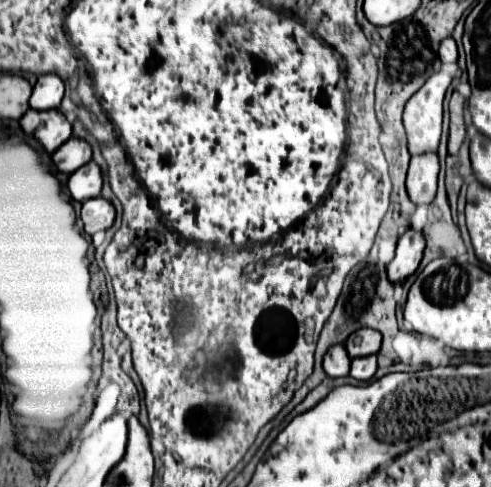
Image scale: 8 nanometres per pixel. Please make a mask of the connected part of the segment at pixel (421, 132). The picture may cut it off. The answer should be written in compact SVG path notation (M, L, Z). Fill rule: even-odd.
M435 73L407 101L403 125L407 133L407 149L411 155L437 151L443 121L443 97L451 83L449 73Z

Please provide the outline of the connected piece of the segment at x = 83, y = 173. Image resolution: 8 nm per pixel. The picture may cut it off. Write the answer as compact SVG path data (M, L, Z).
M89 161L87 165L83 165L81 169L77 169L67 183L71 197L75 201L85 201L85 199L93 199L101 195L101 187L103 187L103 173L101 167L95 161Z

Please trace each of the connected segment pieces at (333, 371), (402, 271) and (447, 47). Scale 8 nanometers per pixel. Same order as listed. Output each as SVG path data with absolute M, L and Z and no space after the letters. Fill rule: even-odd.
M339 343L339 345L333 345L327 353L325 353L325 359L323 359L323 369L329 377L345 377L349 375L349 365L351 365L351 357L347 355L345 347Z
M405 231L403 237L397 243L397 251L393 261L387 265L387 277L391 283L401 283L407 277L411 277L419 263L421 263L421 255L425 249L425 241L423 241L423 233L417 231Z
M451 37L443 39L441 41L441 47L439 47L439 59L443 63L455 63L457 61L457 45Z

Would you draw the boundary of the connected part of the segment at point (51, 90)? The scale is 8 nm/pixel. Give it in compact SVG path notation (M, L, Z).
M47 73L39 75L33 95L31 95L31 107L33 109L57 109L65 93L65 83L59 75Z

